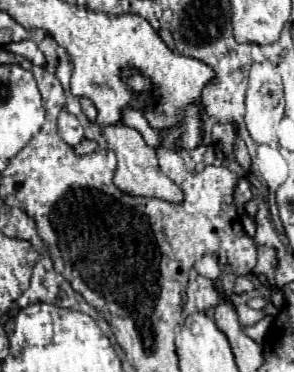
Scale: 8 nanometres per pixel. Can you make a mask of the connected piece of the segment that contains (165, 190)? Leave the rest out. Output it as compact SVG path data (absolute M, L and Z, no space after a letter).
M116 124L116 126L102 128L102 136L108 142L108 148L118 158L118 168L116 168L116 174L114 174L114 184L122 192L132 194L132 196L154 196L154 198L162 198L162 200L168 200L168 202L182 202L182 190L168 176L164 176L160 172L154 148L146 146L146 142L142 140L138 130L128 128L124 124Z

